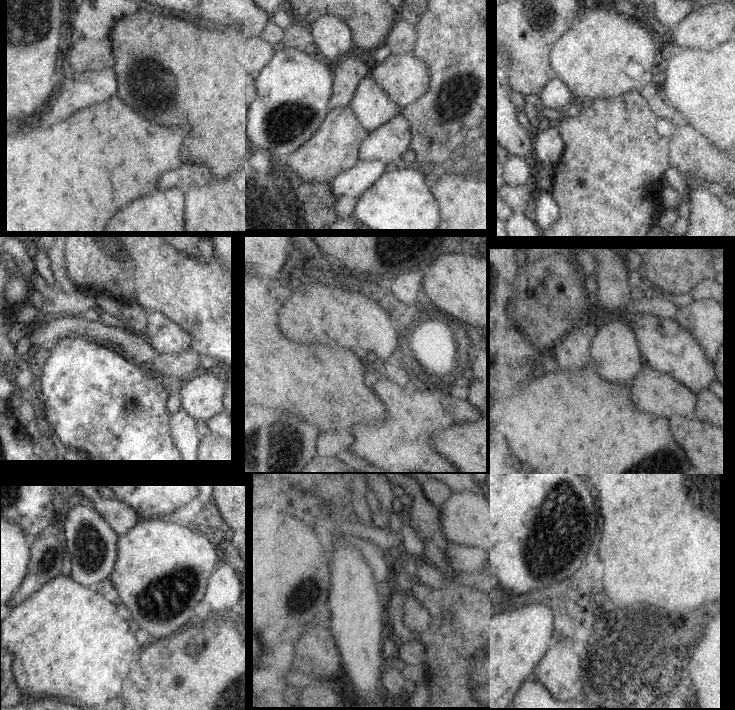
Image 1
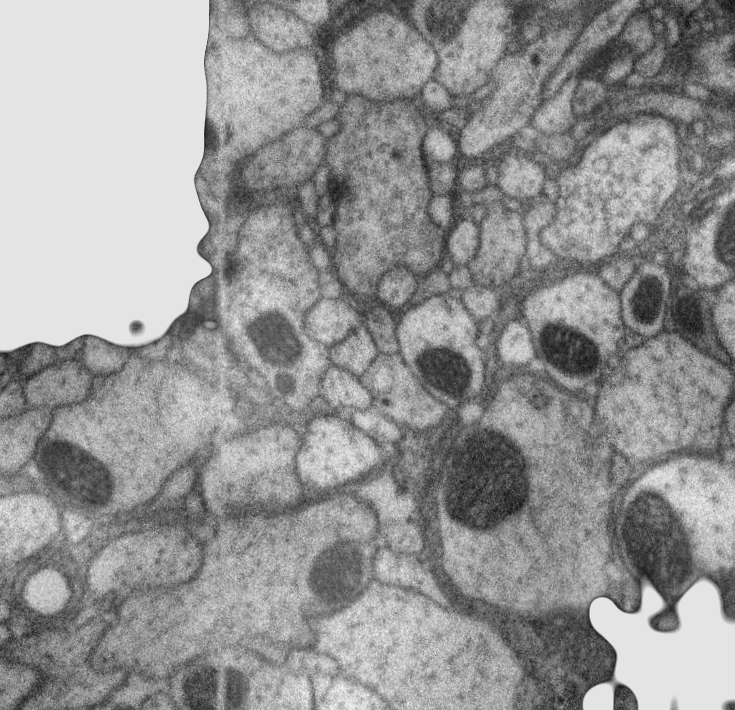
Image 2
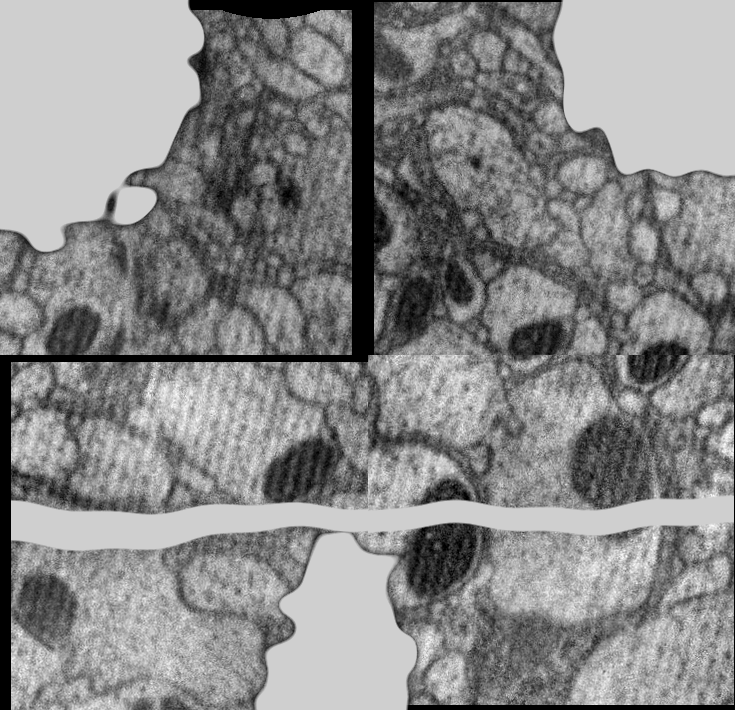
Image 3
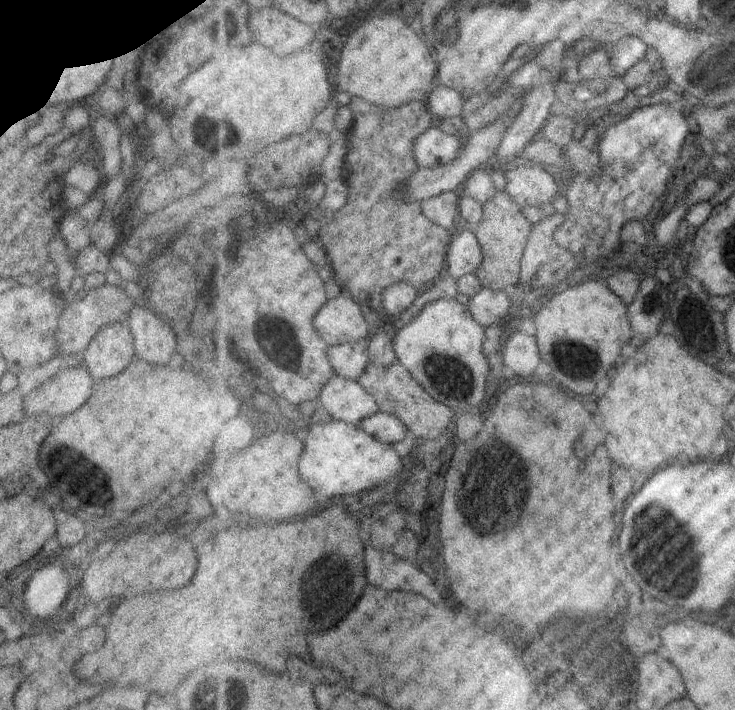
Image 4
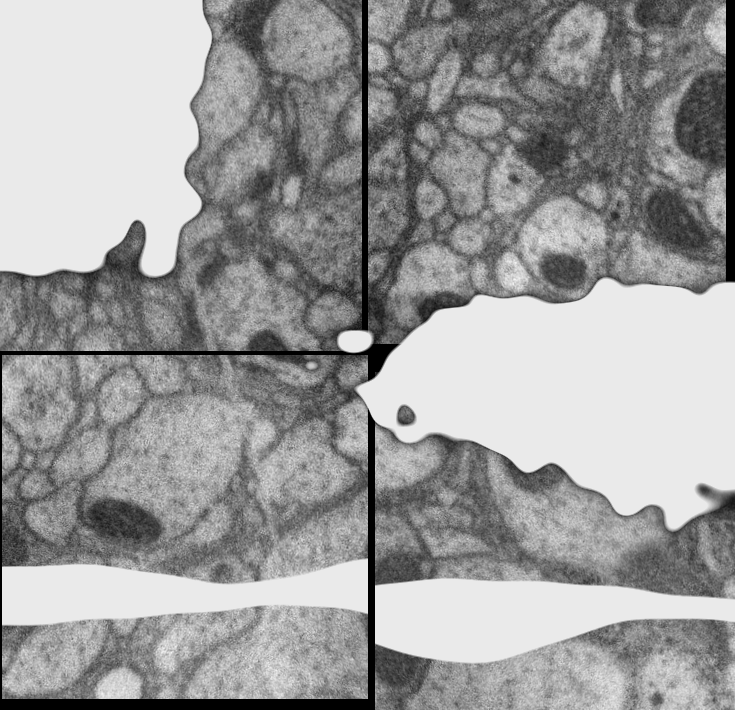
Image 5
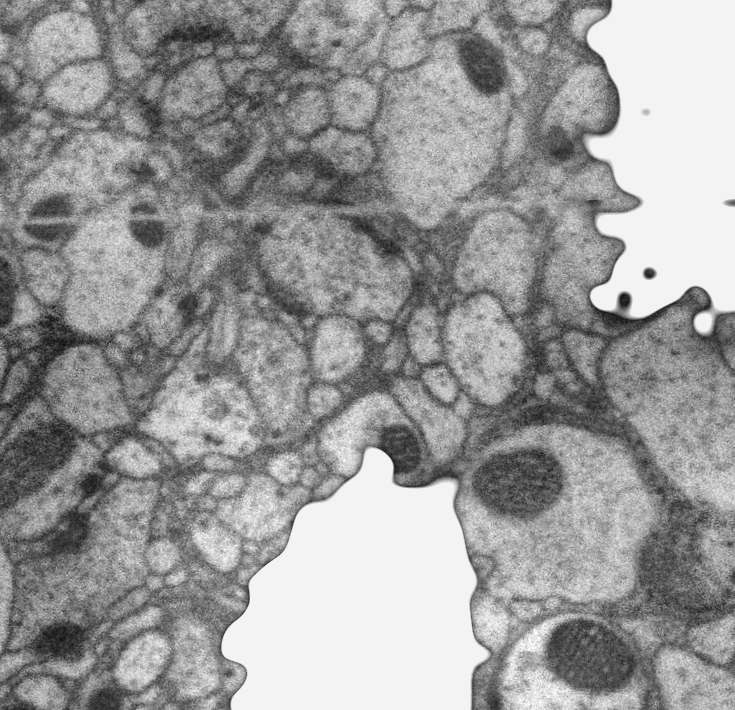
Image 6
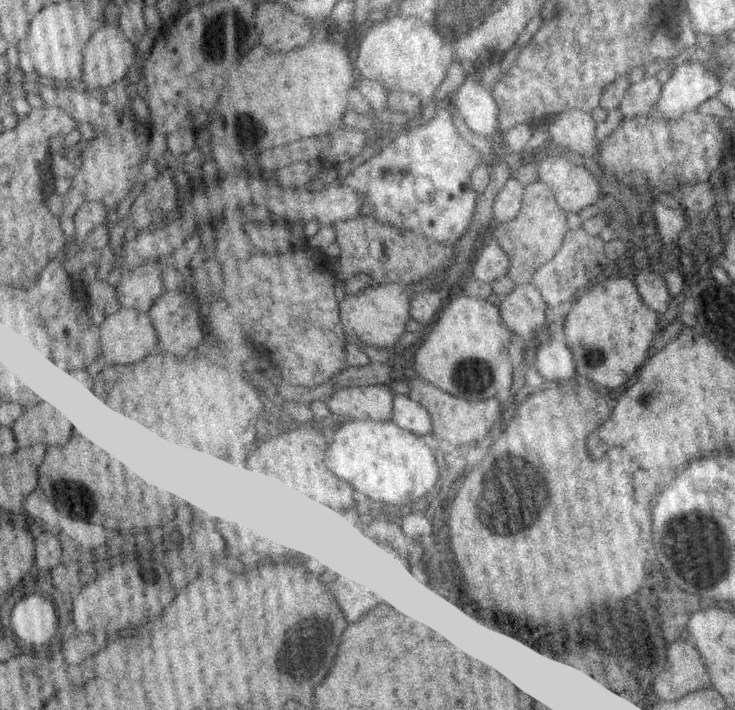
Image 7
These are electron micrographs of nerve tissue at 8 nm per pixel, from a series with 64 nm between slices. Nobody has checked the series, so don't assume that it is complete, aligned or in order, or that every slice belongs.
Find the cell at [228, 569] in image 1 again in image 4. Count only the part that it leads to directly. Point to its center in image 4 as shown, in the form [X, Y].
[522, 356]

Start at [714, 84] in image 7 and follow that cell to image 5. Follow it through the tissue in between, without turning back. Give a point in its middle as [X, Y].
[569, 55]

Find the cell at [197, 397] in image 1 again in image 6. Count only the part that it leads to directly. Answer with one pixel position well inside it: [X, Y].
[223, 552]

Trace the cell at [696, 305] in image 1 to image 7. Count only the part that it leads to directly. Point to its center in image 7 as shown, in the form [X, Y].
[41, 332]

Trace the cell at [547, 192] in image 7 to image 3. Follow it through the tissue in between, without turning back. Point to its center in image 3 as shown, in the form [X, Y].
[603, 225]

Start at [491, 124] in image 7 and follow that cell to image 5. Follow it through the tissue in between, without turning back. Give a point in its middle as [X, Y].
[373, 57]

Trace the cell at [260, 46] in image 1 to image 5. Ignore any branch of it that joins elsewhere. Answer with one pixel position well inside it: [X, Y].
[470, 236]

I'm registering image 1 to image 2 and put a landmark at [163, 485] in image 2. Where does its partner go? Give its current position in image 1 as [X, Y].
[321, 247]

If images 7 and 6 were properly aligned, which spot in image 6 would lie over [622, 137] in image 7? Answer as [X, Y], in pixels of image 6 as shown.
[178, 604]

